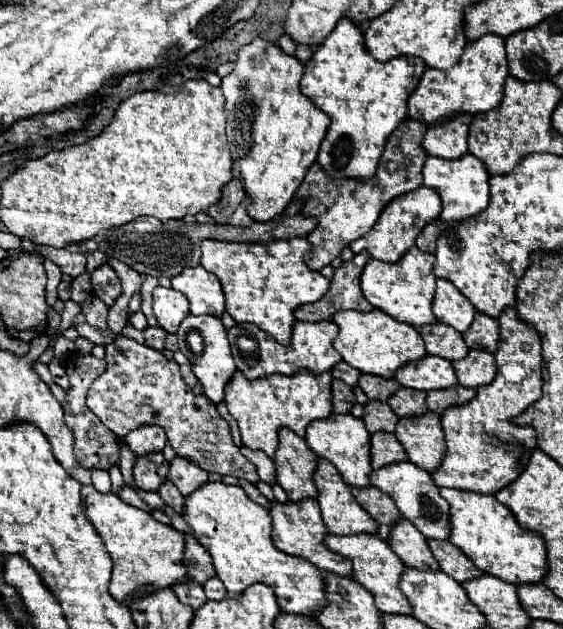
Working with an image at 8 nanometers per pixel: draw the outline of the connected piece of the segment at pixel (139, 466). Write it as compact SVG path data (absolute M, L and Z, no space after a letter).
M147 454L145 458L137 458L133 468L135 486L145 492L157 492L167 480L167 472L169 462L163 458L163 454Z

